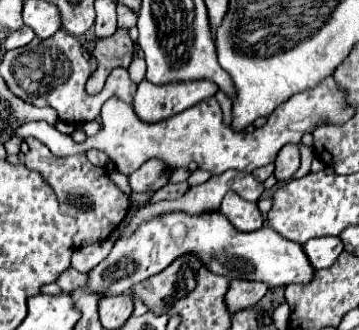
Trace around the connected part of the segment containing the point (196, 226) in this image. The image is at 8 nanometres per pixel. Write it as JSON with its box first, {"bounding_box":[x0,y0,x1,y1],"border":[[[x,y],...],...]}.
{"bounding_box":[87,211,313,295],"border":[[[183,211],[163,213],[149,221],[143,221],[129,237],[119,237],[105,257],[91,273],[87,281],[87,293],[97,291],[105,295],[121,295],[131,291],[133,285],[147,277],[157,275],[173,263],[173,259],[193,253],[201,263],[217,275],[227,279],[249,279],[263,281],[269,287],[309,283],[313,279],[313,267],[299,243],[287,241],[277,235],[271,227],[261,227],[259,231],[241,233],[237,231],[221,211],[205,211],[199,215],[189,215]]]}

